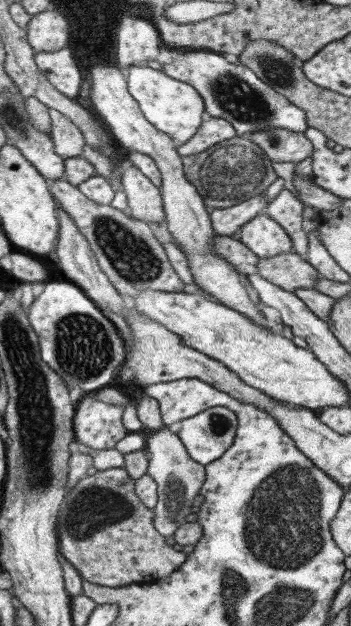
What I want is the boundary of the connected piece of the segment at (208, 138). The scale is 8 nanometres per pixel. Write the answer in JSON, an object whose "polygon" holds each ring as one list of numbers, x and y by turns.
{"polygon":[[206,116,198,132,188,144,179,147,179,153,184,156,197,155,230,138,235,138,235,129,226,121]]}

